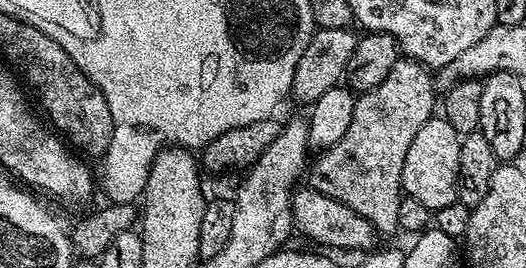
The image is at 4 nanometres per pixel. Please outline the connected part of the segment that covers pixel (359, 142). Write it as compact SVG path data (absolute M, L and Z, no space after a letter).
M399 59L395 63L395 67L391 67L391 75L387 75L387 79L383 79L383 83L379 83L379 87L375 87L371 91L360 94L355 100L355 111L351 115L351 124L347 127L347 135L343 135L343 139L339 139L339 143L335 143L330 149L320 150L317 162L314 160L311 165L311 173L313 169L312 188L318 189L323 195L327 195L331 199L339 199L339 203L343 203L347 207L351 207L351 211L355 211L359 215L363 215L363 219L367 219L373 224L374 230L378 234L398 232L397 224L399 223L399 203L403 196L401 188L401 176L403 175L403 159L407 159L407 147L411 147L411 139L415 139L415 135L419 131L419 127L423 127L423 123L427 123L430 117L434 116L435 109L433 104L439 101L439 93L435 88L435 77L426 66L420 65L412 59Z

